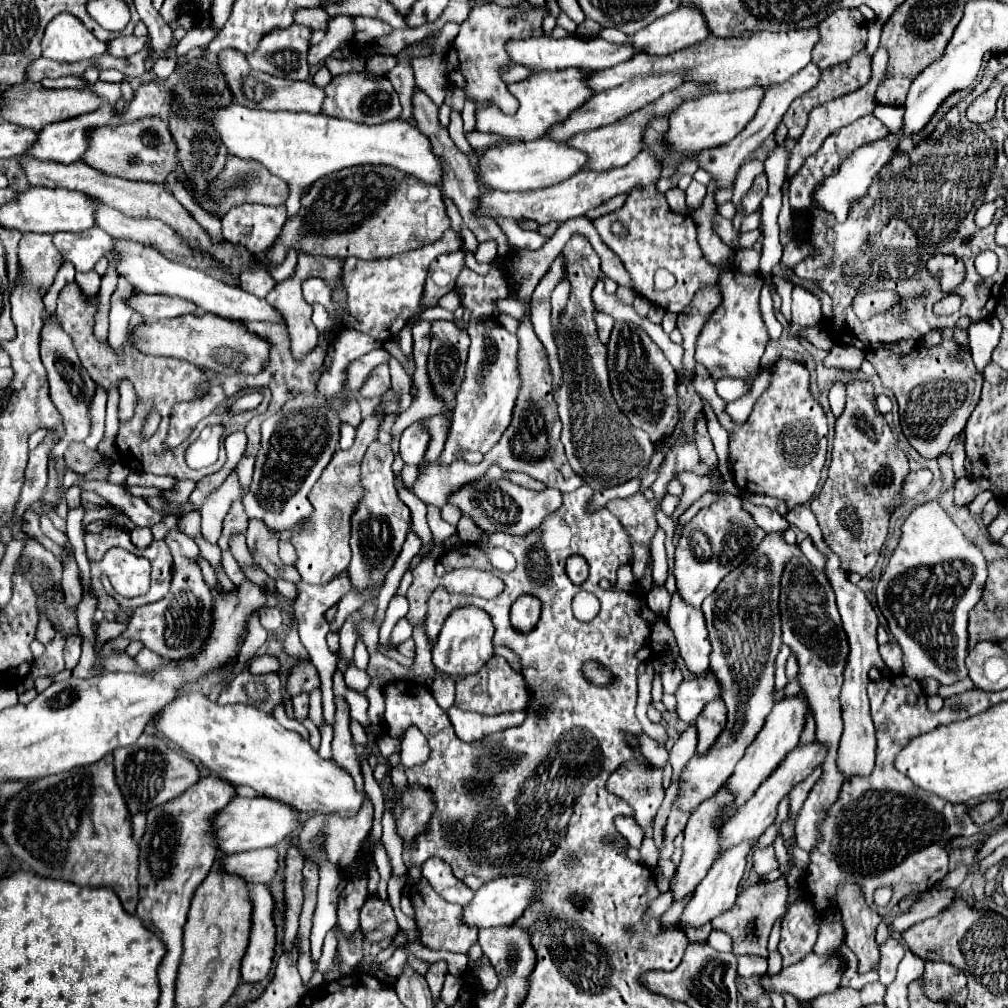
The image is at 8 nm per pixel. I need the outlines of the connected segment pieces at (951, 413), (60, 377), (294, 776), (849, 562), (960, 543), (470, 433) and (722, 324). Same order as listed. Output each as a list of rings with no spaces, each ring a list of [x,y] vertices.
[[[945,339],[937,347],[919,347],[903,359],[891,355],[887,349],[867,353],[869,363],[877,369],[881,383],[889,387],[899,403],[899,415],[903,433],[917,453],[925,459],[935,459],[947,451],[949,443],[963,431],[973,407],[979,403],[983,375],[975,369],[971,353],[957,345],[953,339]]]
[[[45,315],[43,319],[43,329],[41,329],[41,361],[47,369],[47,379],[49,379],[49,395],[53,405],[57,407],[57,411],[63,417],[63,427],[65,427],[65,437],[61,437],[61,441],[57,443],[57,447],[53,449],[57,457],[61,457],[71,441],[83,441],[89,431],[91,431],[91,421],[89,421],[89,403],[93,399],[95,393],[95,383],[89,377],[89,373],[85,371],[85,367],[79,363],[77,351],[73,347],[71,337],[61,329],[59,321],[55,319],[55,315]]]
[[[179,691],[175,699],[155,715],[153,723],[165,739],[175,743],[189,757],[201,761],[201,765],[205,765],[211,773],[217,773],[219,777],[225,777],[235,785],[249,785],[257,793],[295,805],[303,813],[339,813],[343,817],[351,817],[361,807],[363,795],[355,789],[353,779],[335,761],[321,759],[319,753],[313,751],[309,741],[301,739],[301,735],[297,735],[295,731],[281,727],[269,713],[263,713],[253,705],[219,705],[215,701],[209,701],[207,695],[203,695],[201,691]]]
[[[851,379],[847,383],[847,405],[843,415],[837,419],[835,425],[835,441],[833,441],[833,453],[831,453],[831,467],[825,485],[821,487],[819,495],[811,501],[811,511],[815,513],[819,527],[823,531],[825,543],[831,547],[831,551],[841,559],[841,569],[847,573],[859,573],[867,575],[881,553],[881,547],[885,543],[887,531],[889,531],[889,509],[899,501],[903,479],[909,473],[909,461],[905,453],[899,449],[887,421],[875,407],[875,395],[873,395],[873,383],[869,379]]]
[[[939,501],[915,507],[901,531],[901,541],[877,581],[879,609],[903,649],[905,675],[917,681],[933,677],[941,685],[953,685],[967,677],[967,621],[969,611],[981,599],[987,561],[981,549],[941,509]]]
[[[469,323],[467,333],[471,337],[467,371],[457,393],[453,425],[441,453],[441,465],[463,459],[463,451],[487,453],[509,427],[509,417],[521,385],[517,375],[517,337],[513,333],[503,327],[489,329],[481,323]]]
[[[733,269],[721,273],[719,285],[723,293],[723,303],[703,327],[697,341],[695,359],[709,369],[715,381],[727,375],[755,375],[759,369],[759,359],[769,343],[769,333],[759,309],[763,279],[759,275],[741,275],[741,271]]]

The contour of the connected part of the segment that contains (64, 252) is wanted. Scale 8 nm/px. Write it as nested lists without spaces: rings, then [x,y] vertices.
[[[99,227],[81,233],[55,233],[53,245],[61,253],[63,261],[73,263],[77,271],[91,271],[111,247],[111,235]]]

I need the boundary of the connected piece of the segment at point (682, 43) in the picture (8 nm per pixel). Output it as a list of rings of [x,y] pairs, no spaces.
[[[679,7],[673,15],[665,15],[657,23],[633,35],[633,47],[639,53],[669,55],[673,51],[691,47],[709,35],[703,15],[693,7]]]

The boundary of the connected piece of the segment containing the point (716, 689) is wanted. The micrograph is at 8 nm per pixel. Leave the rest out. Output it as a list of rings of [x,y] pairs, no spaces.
[[[707,675],[703,679],[683,681],[681,687],[675,691],[675,697],[677,697],[675,713],[685,723],[693,723],[697,719],[697,715],[701,713],[701,707],[705,707],[705,703],[709,703],[709,699],[715,699],[719,695],[721,695],[721,687],[717,681],[711,679],[711,675]]]

